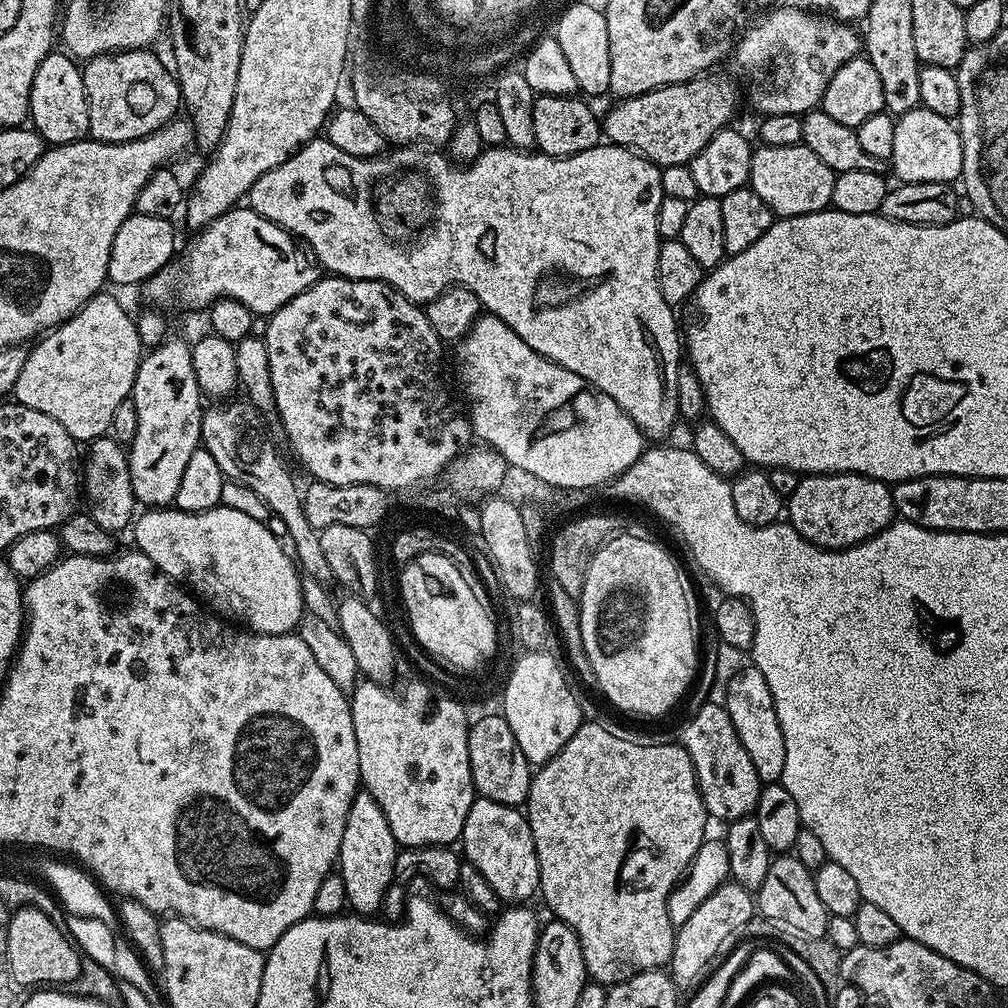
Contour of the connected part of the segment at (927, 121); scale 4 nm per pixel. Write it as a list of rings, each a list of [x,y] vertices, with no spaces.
[[[923,106],[895,117],[894,150],[890,168],[896,171],[897,181],[906,184],[918,182],[956,182],[962,176],[962,142],[959,127],[949,117],[934,114]]]

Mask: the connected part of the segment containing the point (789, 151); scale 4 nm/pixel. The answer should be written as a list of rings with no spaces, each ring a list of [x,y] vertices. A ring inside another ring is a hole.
[[[801,142],[794,146],[757,147],[752,153],[748,184],[752,191],[758,194],[758,198],[762,198],[762,202],[766,202],[766,206],[772,208],[777,217],[783,218],[825,211],[832,203],[836,178],[837,173],[832,172],[830,166],[826,166],[826,162],[822,162],[822,158],[818,158],[818,154],[814,154],[814,150],[810,150]]]

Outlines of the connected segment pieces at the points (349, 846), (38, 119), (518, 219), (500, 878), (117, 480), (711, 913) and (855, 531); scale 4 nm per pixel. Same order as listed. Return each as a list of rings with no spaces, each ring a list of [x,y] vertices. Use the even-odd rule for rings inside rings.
[[[357,791],[352,799],[350,814],[346,814],[346,830],[342,830],[342,846],[338,874],[346,882],[348,908],[353,913],[371,917],[381,911],[386,890],[394,883],[398,845],[390,834],[390,822],[382,814],[382,806],[374,802],[370,793]]]
[[[53,50],[46,58],[42,58],[38,66],[38,74],[34,74],[34,82],[30,86],[28,115],[31,127],[35,128],[45,142],[52,146],[85,139],[90,126],[88,99],[81,65],[71,55],[60,52]]]
[[[326,138],[309,140],[286,162],[262,174],[262,178],[258,178],[258,182],[254,182],[254,186],[248,191],[246,200],[259,216],[274,222],[279,228],[286,229],[302,242],[304,240],[310,244],[313,250],[311,253],[317,263],[331,275],[342,276],[348,280],[380,280],[396,292],[400,292],[407,300],[421,306],[427,305],[447,288],[455,286],[469,288],[478,298],[481,309],[485,313],[497,316],[502,322],[506,322],[506,326],[510,326],[510,330],[514,330],[514,334],[518,334],[518,338],[522,338],[522,342],[526,342],[530,350],[578,374],[597,392],[614,398],[614,402],[618,402],[618,406],[639,426],[640,431],[649,441],[663,441],[660,439],[671,434],[672,427],[676,422],[678,423],[679,417],[678,372],[682,365],[681,329],[678,324],[620,324],[620,320],[628,320],[628,312],[652,312],[652,308],[636,308],[636,304],[640,304],[640,296],[644,296],[644,292],[656,292],[658,286],[658,250],[662,243],[658,230],[658,206],[665,198],[660,168],[651,160],[647,160],[645,156],[632,151],[631,148],[621,148],[619,144],[611,142],[601,142],[590,150],[582,150],[578,154],[569,156],[548,156],[539,150],[521,150],[511,146],[488,146],[475,160],[463,166],[457,166],[443,151],[428,150],[428,153],[425,151],[427,149],[422,146],[396,146],[378,156],[358,157],[346,154],[346,150],[338,150],[338,146],[334,146]],[[392,164],[396,166],[396,170],[402,168],[404,164],[415,165],[422,170],[435,195],[436,209],[432,213],[434,220],[424,232],[419,234],[412,246],[394,244],[390,239],[380,235],[381,221],[375,212],[370,180],[378,174],[394,172]],[[576,316],[580,316],[584,324],[576,324]],[[596,320],[612,320],[612,324],[596,324]]]
[[[480,796],[466,814],[462,837],[462,856],[467,863],[478,866],[482,878],[494,886],[494,894],[502,902],[520,906],[540,891],[540,867],[527,815],[519,807]]]
[[[103,435],[91,441],[82,462],[82,486],[88,514],[100,528],[118,534],[133,523],[137,499],[130,482],[129,462],[125,447],[115,437]]]
[[[726,882],[686,918],[676,928],[676,941],[670,961],[670,975],[677,993],[691,994],[698,991],[702,982],[710,978],[710,974],[732,948],[737,947],[742,940],[742,933],[746,922],[757,915],[758,909],[753,893],[746,891],[738,884]]]
[[[821,472],[804,474],[799,477],[797,489],[786,497],[786,520],[798,536],[806,538],[819,548],[849,548],[861,544],[871,536],[876,536],[893,523],[896,507],[892,504],[892,488],[883,480],[875,480],[869,476],[859,476],[853,472]]]

